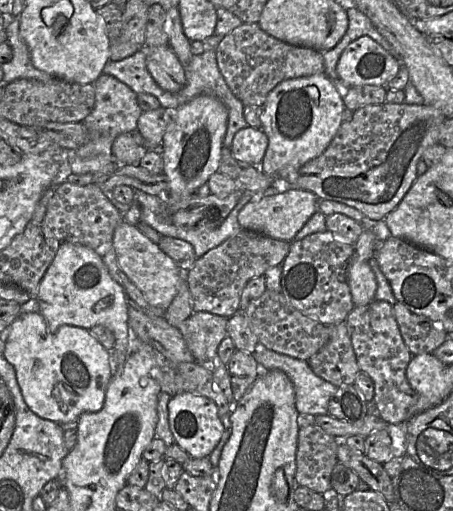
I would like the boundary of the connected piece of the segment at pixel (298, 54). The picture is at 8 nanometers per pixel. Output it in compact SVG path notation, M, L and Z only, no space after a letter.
M257 23L241 24L227 34L215 49L217 65L227 86L244 106L263 107L267 95L280 82L325 73L320 51L295 46L272 37Z

